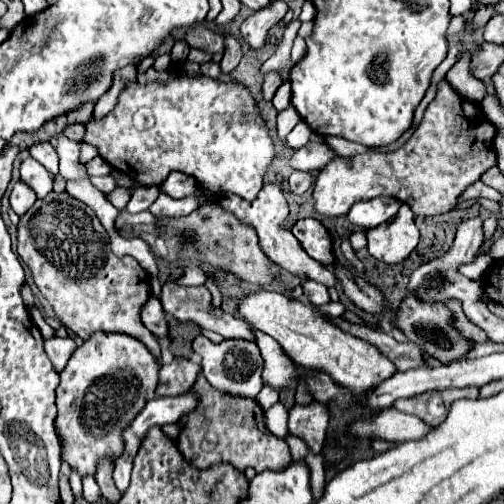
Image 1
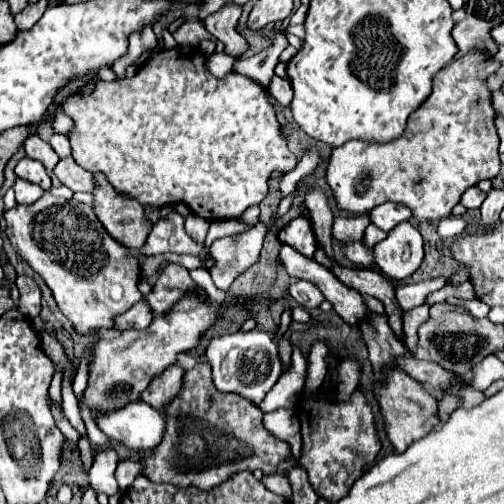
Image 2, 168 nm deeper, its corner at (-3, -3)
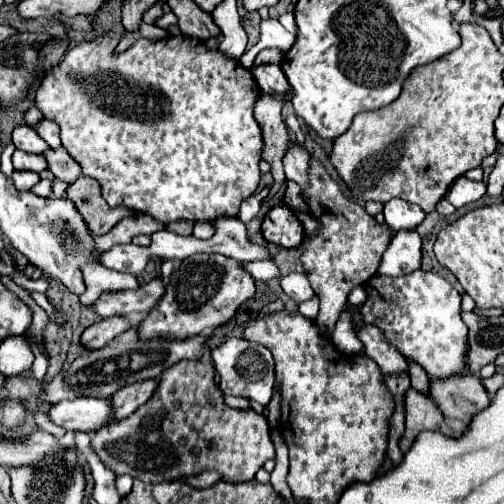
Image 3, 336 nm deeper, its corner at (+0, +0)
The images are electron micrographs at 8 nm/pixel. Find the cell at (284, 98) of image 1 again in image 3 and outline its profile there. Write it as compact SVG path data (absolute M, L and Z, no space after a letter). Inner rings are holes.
M276 63L254 65L252 75L254 75L254 79L258 81L258 85L260 85L260 89L264 93L270 93L270 95L280 93L280 95L284 95L290 89L290 83L288 83L284 71Z

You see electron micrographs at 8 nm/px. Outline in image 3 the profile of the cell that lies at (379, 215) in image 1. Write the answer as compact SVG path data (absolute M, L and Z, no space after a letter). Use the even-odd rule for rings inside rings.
M392 199L384 205L384 217L386 217L386 223L394 231L400 231L400 229L410 229L410 227L420 225L426 213L420 211L418 205L412 205L402 199Z

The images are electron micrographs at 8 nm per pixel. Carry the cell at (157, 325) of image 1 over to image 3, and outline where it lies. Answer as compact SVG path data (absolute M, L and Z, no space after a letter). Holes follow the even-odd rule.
M112 317L112 319L102 319L94 325L90 325L82 337L80 337L80 345L84 349L102 349L106 343L110 343L116 335L124 333L130 329L130 321L124 317Z

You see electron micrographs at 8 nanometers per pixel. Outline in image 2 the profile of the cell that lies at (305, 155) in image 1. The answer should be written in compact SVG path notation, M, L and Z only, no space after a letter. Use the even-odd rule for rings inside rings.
M177 46L171 50L163 50L161 54L151 58L133 78L123 78L123 80L115 80L115 82L97 82L97 88L91 96L77 96L77 94L67 96L63 102L63 112L75 120L75 128L71 130L69 140L71 140L71 148L73 148L73 160L77 164L81 164L89 172L93 172L93 170L103 172L119 192L125 192L125 194L137 198L141 204L167 206L167 204L175 204L175 202L185 202L185 204L189 204L189 208L195 214L199 214L205 220L237 218L239 214L243 214L245 208L259 204L267 196L267 180L273 172L287 174L297 166L297 156L287 148L287 142L283 140L281 124L275 118L275 110L269 104L265 90L251 78L241 76L237 72L231 72L223 80L213 78L209 74L209 70L205 68L205 56L201 54L201 50L195 50L191 46Z

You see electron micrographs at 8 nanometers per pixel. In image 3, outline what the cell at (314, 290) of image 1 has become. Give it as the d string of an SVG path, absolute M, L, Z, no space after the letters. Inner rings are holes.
M290 273L284 279L280 279L280 285L282 285L284 293L296 303L308 301L314 297L314 291L312 291L308 279L304 279L304 273Z

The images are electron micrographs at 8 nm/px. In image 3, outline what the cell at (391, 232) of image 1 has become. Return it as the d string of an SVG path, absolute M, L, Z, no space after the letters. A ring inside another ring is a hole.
M398 231L382 257L378 273L400 277L408 271L416 271L422 261L420 247L422 243L416 231Z

